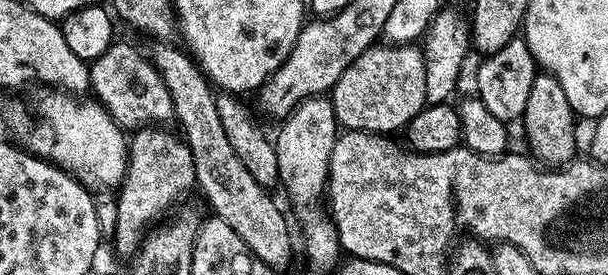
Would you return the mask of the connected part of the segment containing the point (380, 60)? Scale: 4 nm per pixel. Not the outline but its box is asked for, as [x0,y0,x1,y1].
[331,42,426,134]

